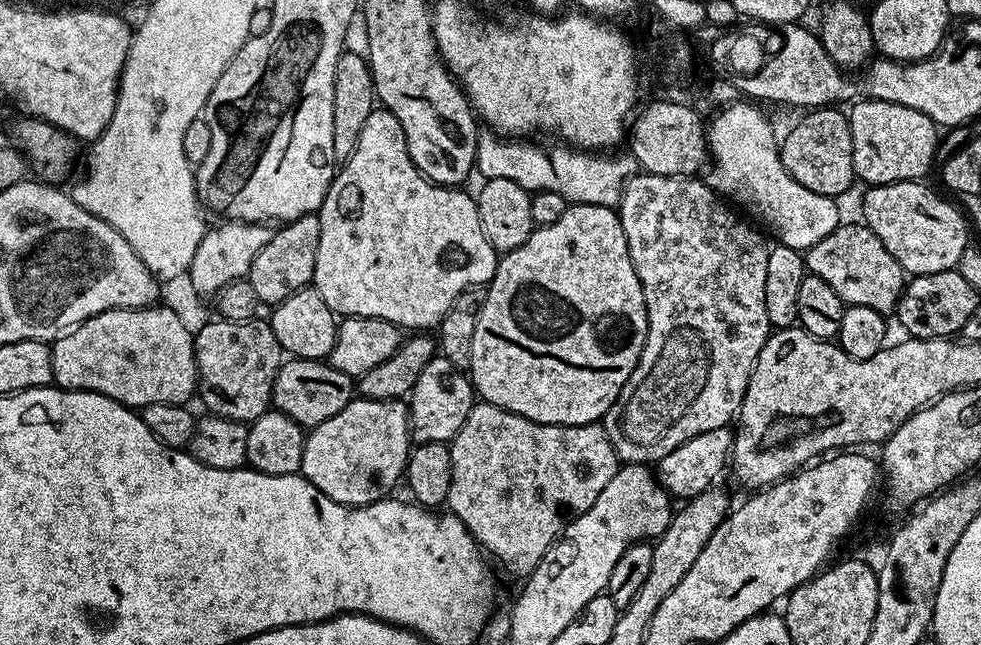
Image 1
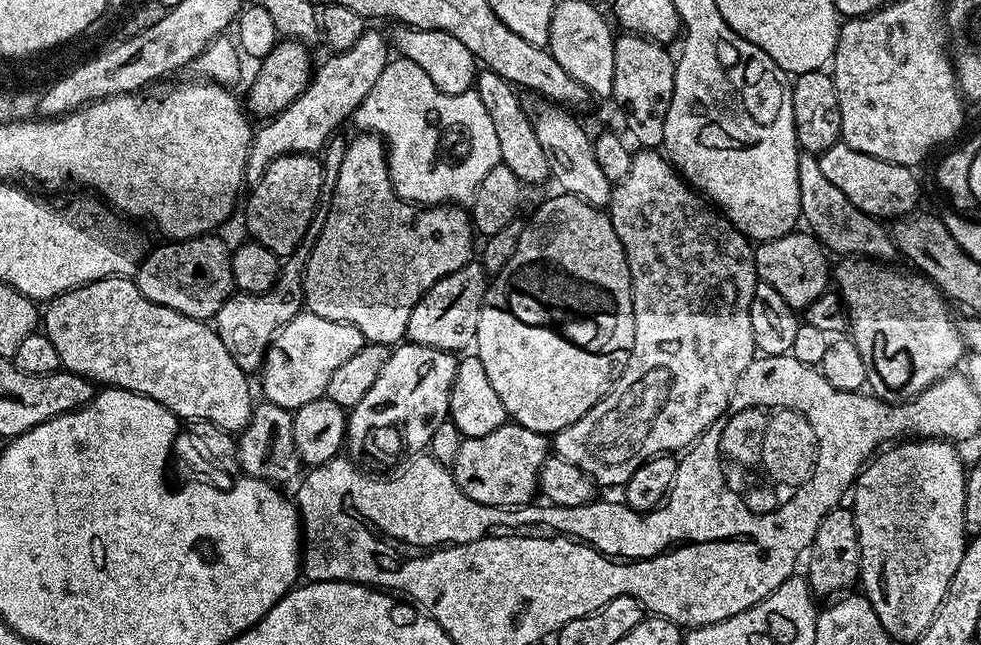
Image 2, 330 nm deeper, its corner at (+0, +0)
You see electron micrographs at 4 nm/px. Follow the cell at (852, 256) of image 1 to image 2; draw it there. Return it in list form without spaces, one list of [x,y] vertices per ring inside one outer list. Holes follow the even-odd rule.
[[[793,230],[784,237],[774,238],[764,243],[757,243],[756,274],[763,283],[774,286],[782,298],[797,310],[807,308],[814,298],[823,296],[830,284],[829,257],[819,240],[807,230]],[[801,231],[801,232],[800,232]],[[825,256],[825,257],[824,257]],[[828,284],[828,285],[827,285]]]

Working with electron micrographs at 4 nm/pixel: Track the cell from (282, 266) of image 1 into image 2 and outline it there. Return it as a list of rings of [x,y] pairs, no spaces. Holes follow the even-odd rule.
[[[296,152],[293,156],[281,156],[267,168],[257,184],[251,185],[252,197],[244,208],[244,224],[253,241],[274,255],[287,258],[292,251],[305,243],[308,227],[320,201],[324,181],[324,161],[310,152]]]

